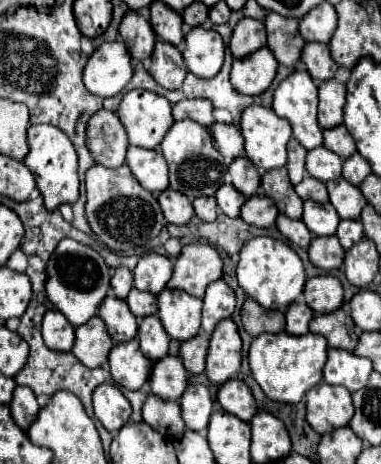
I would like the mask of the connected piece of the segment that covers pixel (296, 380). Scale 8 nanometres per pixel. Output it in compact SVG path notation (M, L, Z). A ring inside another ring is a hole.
M262 333L252 341L248 361L252 375L266 393L266 397L278 403L296 405L304 399L308 389L322 381L322 367L326 363L326 339L314 333L306 333L300 337L288 333Z

